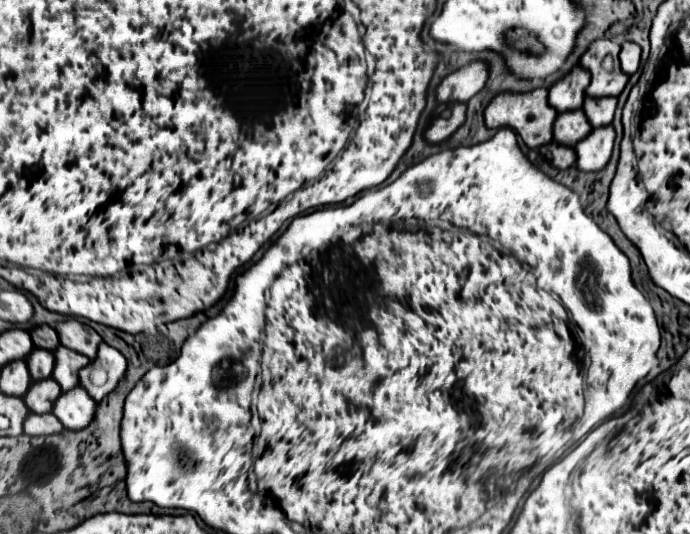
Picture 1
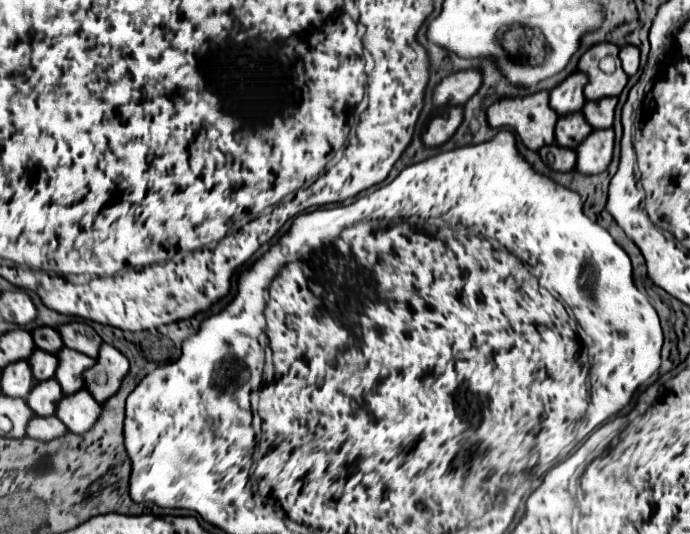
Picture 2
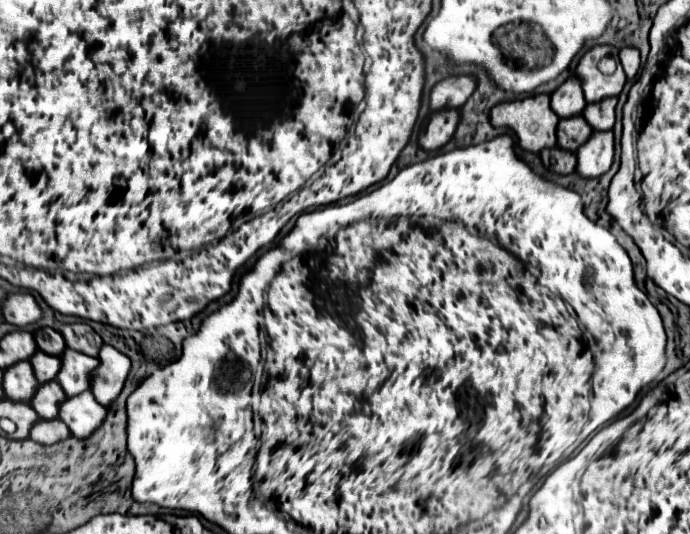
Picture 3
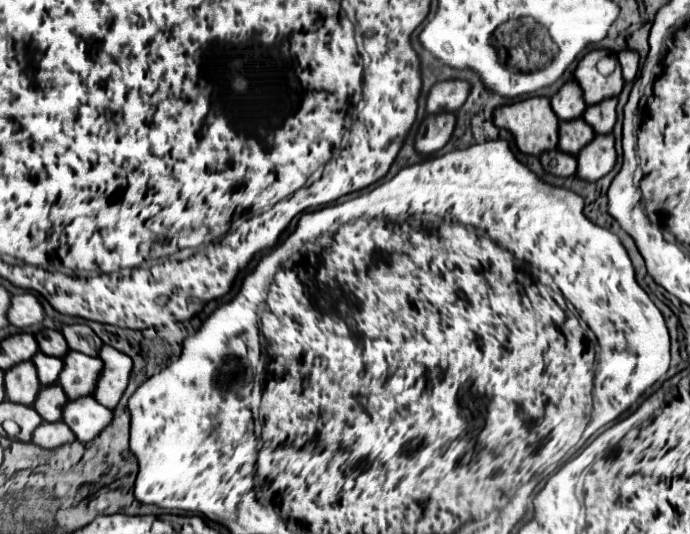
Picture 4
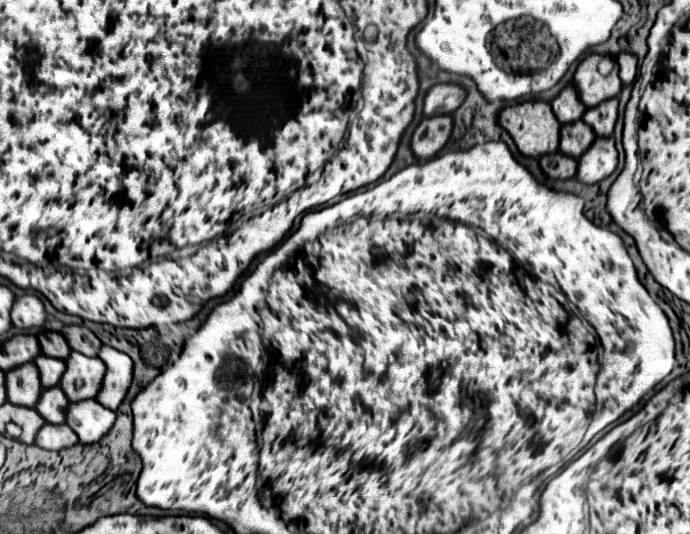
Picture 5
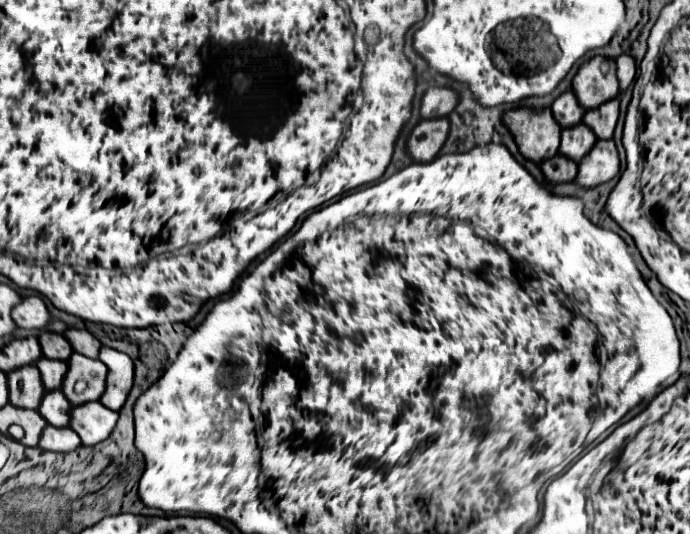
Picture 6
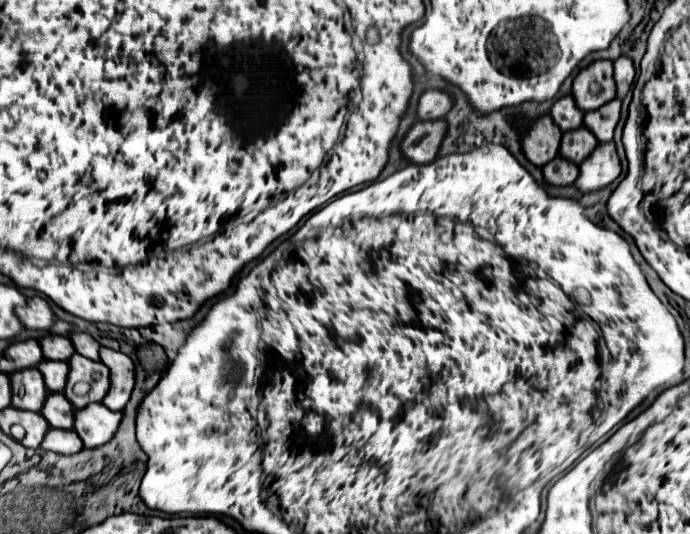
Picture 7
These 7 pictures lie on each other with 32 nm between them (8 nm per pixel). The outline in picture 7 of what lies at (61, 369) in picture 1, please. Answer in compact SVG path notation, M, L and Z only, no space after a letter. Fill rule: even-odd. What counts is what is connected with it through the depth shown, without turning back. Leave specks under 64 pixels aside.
M80 354L72 356L68 366L70 366L70 374L68 374L68 388L64 390L64 394L74 404L74 408L82 410L92 402L102 402L104 396L108 394L108 388L110 388L110 372L108 372L108 368L102 362L88 360L88 358L80 356ZM76 382L88 382L92 386L90 394L76 396L74 390L72 390Z

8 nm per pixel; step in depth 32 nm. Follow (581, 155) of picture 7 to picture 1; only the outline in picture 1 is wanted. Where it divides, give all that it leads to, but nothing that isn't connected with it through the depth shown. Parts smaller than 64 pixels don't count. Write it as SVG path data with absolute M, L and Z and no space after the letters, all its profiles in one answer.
M568 112L564 116L556 118L554 124L554 142L562 146L574 148L580 140L584 140L592 132L592 126L588 124L584 112Z

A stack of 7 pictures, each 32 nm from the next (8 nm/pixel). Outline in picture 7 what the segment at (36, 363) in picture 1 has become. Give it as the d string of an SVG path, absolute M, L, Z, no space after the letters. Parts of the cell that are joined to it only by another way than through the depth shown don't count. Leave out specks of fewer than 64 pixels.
M44 360L44 364L40 364L38 368L44 376L46 388L50 392L64 392L66 382L68 382L68 364L66 362L48 362Z

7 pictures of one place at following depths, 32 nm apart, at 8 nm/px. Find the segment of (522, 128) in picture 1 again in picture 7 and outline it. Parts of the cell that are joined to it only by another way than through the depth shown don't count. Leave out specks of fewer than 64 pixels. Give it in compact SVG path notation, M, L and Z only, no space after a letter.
M550 116L540 118L530 126L530 130L522 138L522 150L526 158L536 166L546 166L550 160L558 156L562 132L556 130L556 124Z

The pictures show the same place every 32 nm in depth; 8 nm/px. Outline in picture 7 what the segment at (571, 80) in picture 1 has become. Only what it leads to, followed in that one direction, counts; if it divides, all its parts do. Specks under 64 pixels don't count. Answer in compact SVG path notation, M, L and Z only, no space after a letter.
M572 96L560 98L560 100L552 106L550 116L552 116L554 124L556 124L562 132L572 132L572 130L580 128L580 126L582 126L582 118L584 118L584 114L576 108Z

